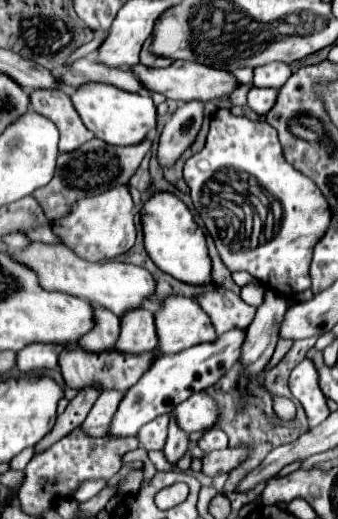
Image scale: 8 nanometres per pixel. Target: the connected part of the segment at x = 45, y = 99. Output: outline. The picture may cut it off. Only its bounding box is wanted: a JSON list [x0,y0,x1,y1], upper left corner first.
[30,88,94,152]

